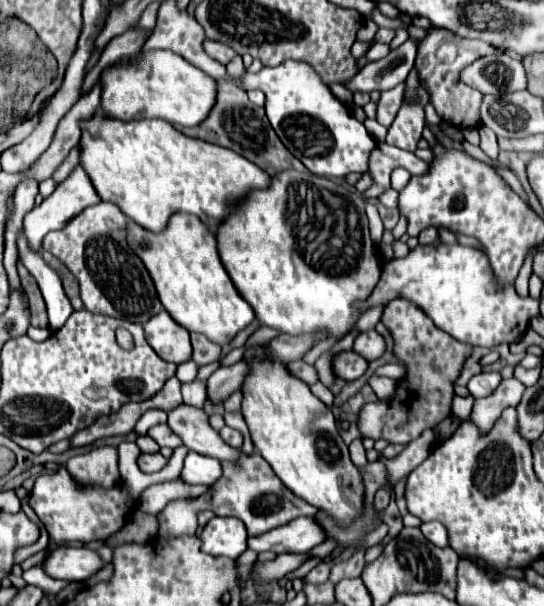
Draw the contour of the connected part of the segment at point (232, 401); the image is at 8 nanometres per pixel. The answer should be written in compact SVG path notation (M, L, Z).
M237 390L223 402L223 406L227 412L237 412L237 410L241 410L241 400L243 400L243 392Z

